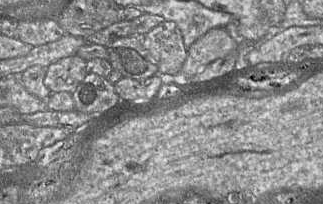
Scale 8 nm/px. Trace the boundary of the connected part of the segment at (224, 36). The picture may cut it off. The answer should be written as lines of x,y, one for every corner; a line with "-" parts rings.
213,28
197,39
189,48
181,73
193,76
211,62
235,51
240,40
233,38
226,28

